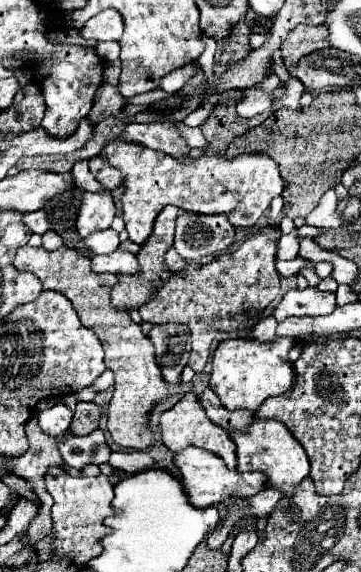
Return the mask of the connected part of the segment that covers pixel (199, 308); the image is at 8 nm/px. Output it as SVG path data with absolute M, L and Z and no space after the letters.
M259 234L259 236L253 236L249 240L245 240L239 250L235 250L233 254L223 254L219 256L217 260L213 260L211 264L187 264L183 276L179 274L171 274L169 282L157 292L155 300L151 304L145 304L139 314L145 322L151 322L151 324L165 324L165 322L179 322L179 324L187 324L191 334L195 336L195 344L193 344L193 350L191 350L191 356L189 356L189 366L195 370L195 372L203 372L205 370L205 364L209 360L209 354L211 354L211 344L215 340L215 334L217 332L233 332L233 330L239 330L239 328L245 328L249 336L245 338L253 338L251 336L251 328L253 326L237 326L237 320L243 324L247 322L249 318L255 318L257 314L261 314L277 296L279 296L279 274L275 270L275 242L269 240L265 234Z

